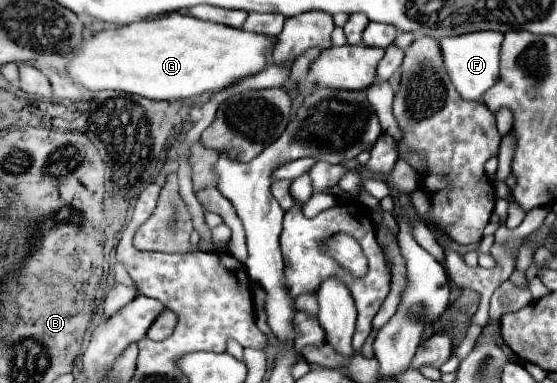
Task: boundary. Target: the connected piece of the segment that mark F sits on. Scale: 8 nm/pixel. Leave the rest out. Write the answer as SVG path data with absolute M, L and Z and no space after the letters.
M475 31L471 35L453 35L447 39L439 39L445 71L463 99L481 101L484 93L497 81L501 41L503 35L499 35L497 31Z

